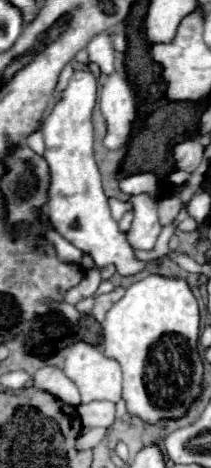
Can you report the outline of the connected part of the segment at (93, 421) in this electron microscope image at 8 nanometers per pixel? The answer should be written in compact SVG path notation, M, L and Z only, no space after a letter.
M90 401L84 405L78 405L80 419L86 427L110 427L114 425L116 417L116 403L112 401Z

